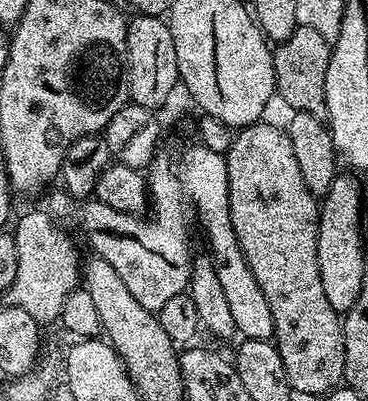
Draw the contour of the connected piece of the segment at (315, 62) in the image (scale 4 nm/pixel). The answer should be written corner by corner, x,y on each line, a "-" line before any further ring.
298,25
287,40
276,43
273,50
275,68
275,91
278,99
282,98
290,111
307,112
322,120
327,119
327,96
325,95
325,73
329,63
331,43
315,32
314,28

